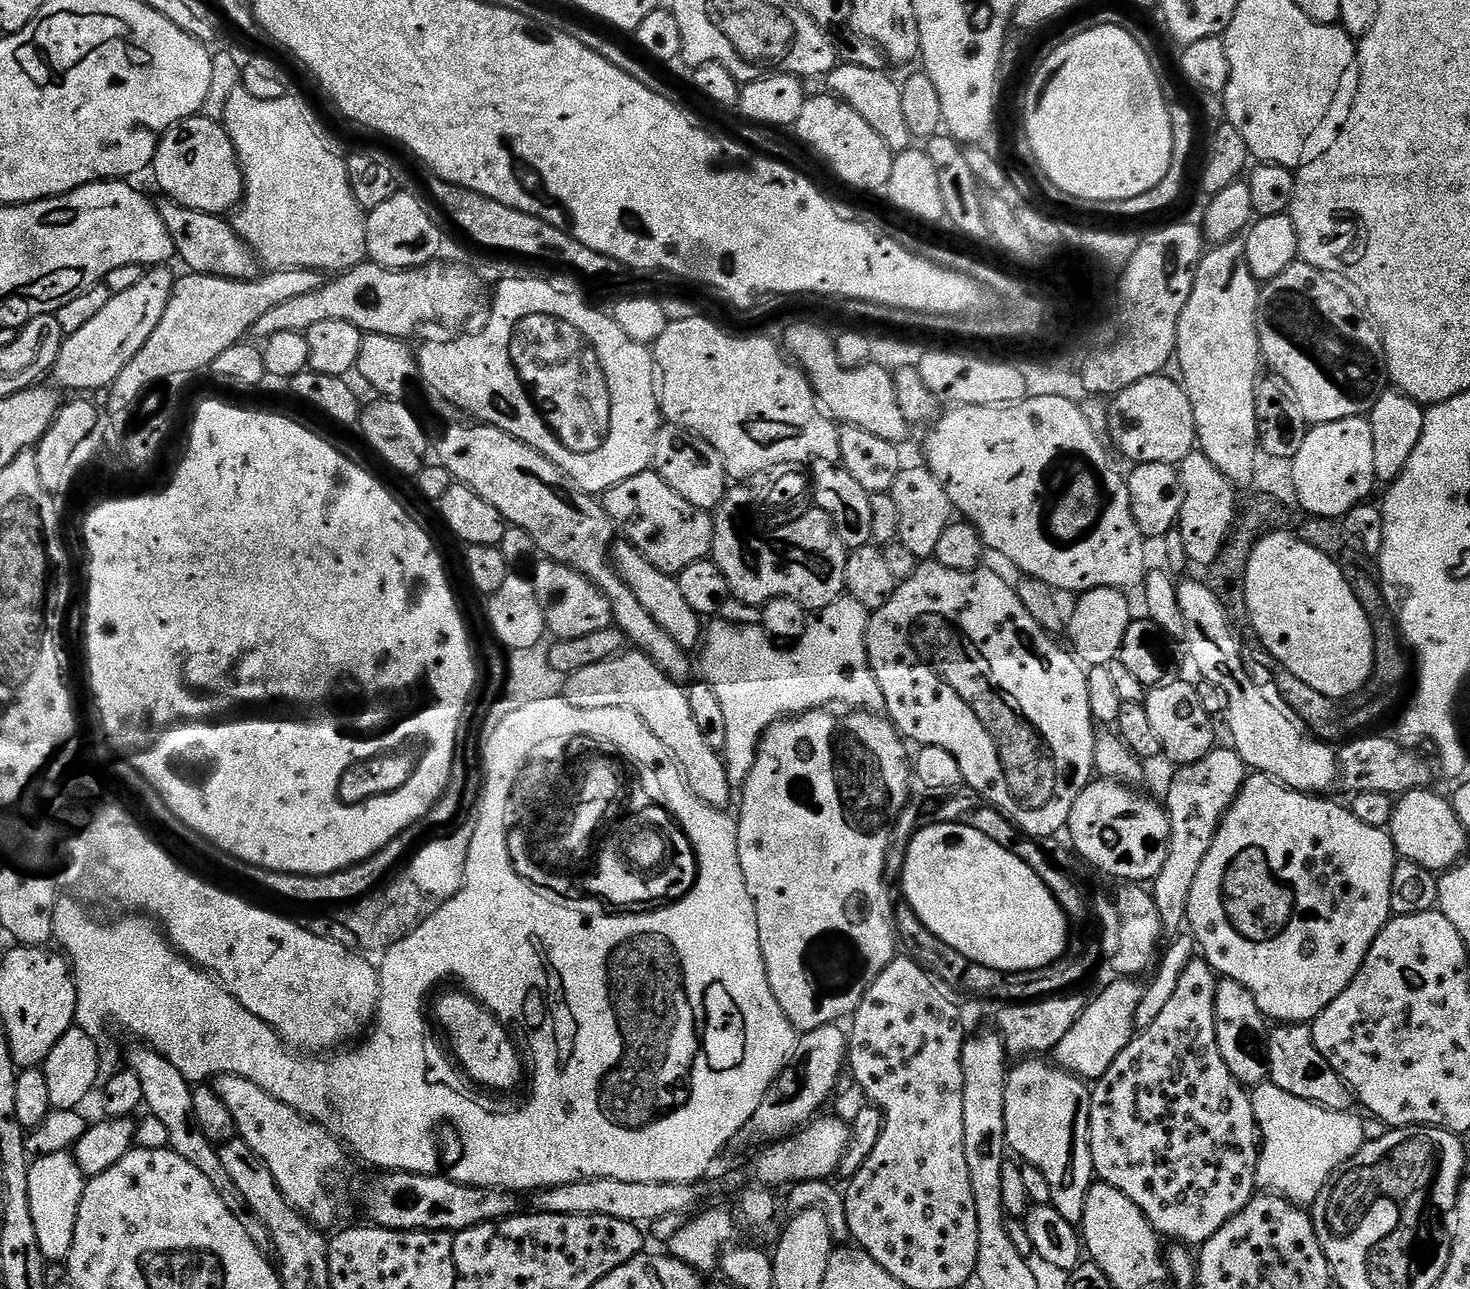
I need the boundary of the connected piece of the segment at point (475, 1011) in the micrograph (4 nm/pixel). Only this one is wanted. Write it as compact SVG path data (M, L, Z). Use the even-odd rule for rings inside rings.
M449 992L437 999L434 1016L450 1038L451 1053L465 1072L478 1084L492 1090L514 1089L522 1074L515 1040L507 1028L483 1004L464 992Z

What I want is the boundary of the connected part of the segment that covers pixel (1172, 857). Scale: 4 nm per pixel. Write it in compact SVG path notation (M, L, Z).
M1231 746L1220 747L1213 747L1206 758L1198 762L1177 767L1168 784L1166 811L1170 822L1170 842L1166 862L1150 888L1165 929L1168 930L1185 927L1190 888L1194 886L1202 858L1206 858L1224 815L1238 798L1246 779L1246 765L1236 749Z

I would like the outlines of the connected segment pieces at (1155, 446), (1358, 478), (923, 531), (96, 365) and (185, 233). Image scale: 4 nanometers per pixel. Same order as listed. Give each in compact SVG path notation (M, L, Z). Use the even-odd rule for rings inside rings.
M1168 374L1142 378L1129 388L1122 389L1119 395L1113 395L1112 409L1108 412L1108 432L1114 443L1120 447L1120 452L1126 459L1137 464L1171 464L1178 466L1197 447L1196 423L1194 410L1190 406L1190 398L1179 383L1176 384Z
M1362 416L1342 418L1338 422L1326 422L1309 427L1306 442L1302 442L1302 450L1290 462L1292 476L1290 483L1297 491L1296 503L1300 508L1308 511L1312 518L1339 521L1354 506L1365 503L1372 492L1372 487L1377 487L1376 471L1374 470L1374 434L1372 433L1371 419Z
M905 466L900 469L890 495L898 505L898 534L900 535L898 543L906 546L906 550L910 550L915 556L935 557L938 541L946 531L946 526L954 520L952 499L944 483L927 466L920 468Z
M168 266L149 267L140 281L130 286L130 290L113 294L110 302L106 302L101 312L92 321L86 322L82 330L78 330L73 336L64 337L57 360L50 369L50 376L57 380L55 383L61 389L69 388L72 394L92 394L88 392L111 388L118 374L122 374L122 366L126 366L126 362L130 362L130 358L134 358L134 354L138 354L138 350L146 346L146 338L154 334L154 326L158 326L158 322L162 322L162 314L166 314L166 302L170 298L174 283L174 275L172 276L170 269Z
M167 198L161 201L158 204L160 217L166 230L170 230L170 238L174 238L178 260L188 267L185 269L204 276L225 276L228 280L254 280L261 275L262 265L256 253L224 216L190 210Z

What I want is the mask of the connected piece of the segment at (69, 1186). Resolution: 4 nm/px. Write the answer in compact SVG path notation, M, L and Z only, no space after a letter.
M59 1152L33 1159L30 1164L30 1214L34 1218L34 1231L38 1234L38 1246L42 1246L45 1261L67 1261L70 1246L74 1242L74 1226L78 1222L78 1206L82 1202L86 1177L68 1152Z

